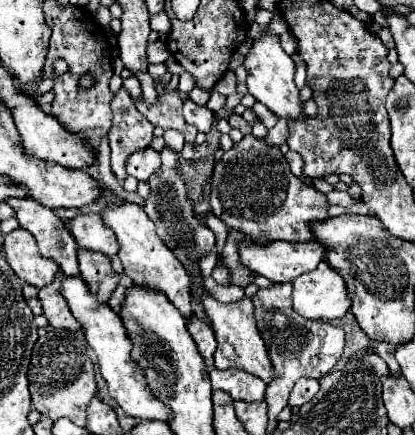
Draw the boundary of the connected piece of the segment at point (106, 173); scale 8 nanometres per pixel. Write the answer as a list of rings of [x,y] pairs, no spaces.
[[[102,138],[102,144],[100,144],[100,150],[98,150],[98,180],[104,184],[104,188],[108,188],[116,198],[120,200],[126,200],[126,202],[134,202],[134,204],[144,204],[144,200],[134,192],[134,194],[128,194],[120,184],[118,184],[118,178],[110,172],[110,146],[108,146],[108,140]]]

